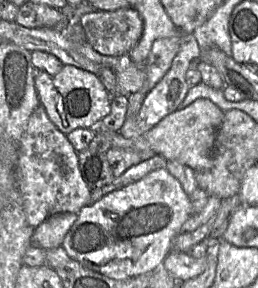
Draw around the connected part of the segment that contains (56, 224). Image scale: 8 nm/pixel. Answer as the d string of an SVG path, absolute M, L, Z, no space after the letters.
M71 212L52 215L34 229L32 244L44 250L61 246L76 218L77 214Z

